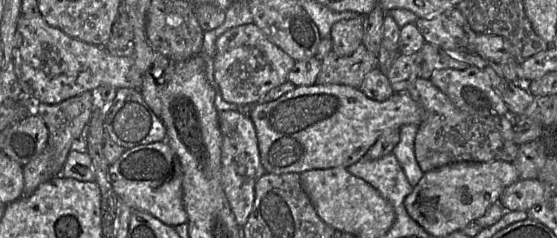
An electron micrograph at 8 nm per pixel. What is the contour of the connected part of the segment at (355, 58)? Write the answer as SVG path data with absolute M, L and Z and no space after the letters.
M361 43L350 56L341 57L333 51L328 53L321 60L321 69L316 83L341 84L360 88L367 73L377 67L377 56Z

